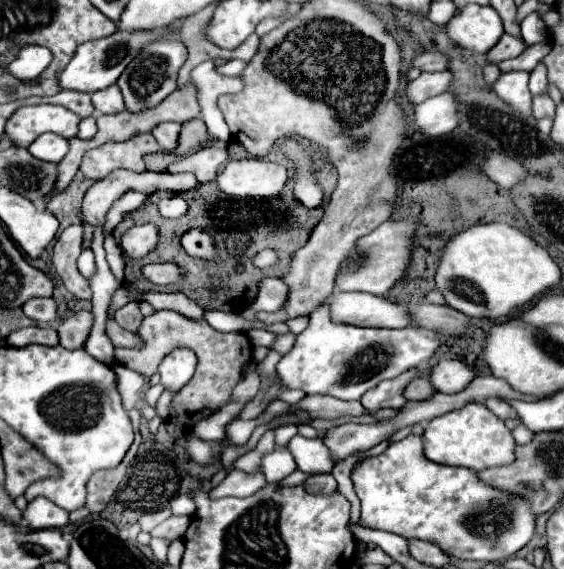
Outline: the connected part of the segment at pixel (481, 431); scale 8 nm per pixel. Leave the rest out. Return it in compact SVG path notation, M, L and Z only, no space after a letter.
M470 402L460 410L446 412L430 420L424 428L424 454L428 460L446 466L466 466L476 472L510 464L514 460L514 438L500 418L496 418L484 404Z

